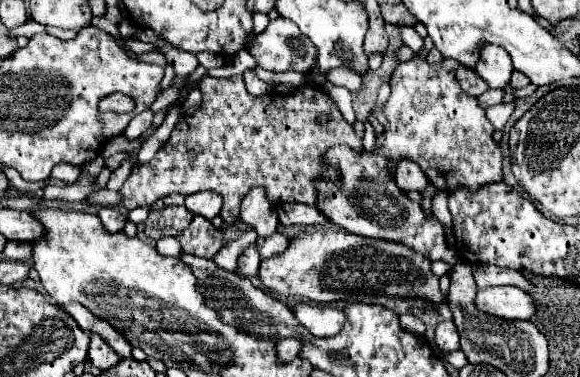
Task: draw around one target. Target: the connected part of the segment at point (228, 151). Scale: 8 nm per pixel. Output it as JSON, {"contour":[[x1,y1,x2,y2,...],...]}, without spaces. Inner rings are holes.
{"contour":[[242,75,216,79,216,77,204,77,198,81,198,89,202,91,202,105,192,113,184,115,180,123,170,133,170,139,158,149,152,161,148,163,136,163,130,177,120,189,122,195,122,207,124,209,136,209,152,205,154,201,170,195,190,195,196,191,212,189,224,197,222,205,222,219,228,225,234,225,240,221,240,203,250,193,252,187,262,187,266,191,268,201,276,207,282,203,304,203,304,205,318,205,318,183,334,183,342,185,342,175,338,167,332,167,324,161,324,153,334,145,348,145,354,151,362,151,362,139,356,137,354,127,348,125,338,111,336,103,328,97,322,85,318,83,302,83,292,93,280,95,276,91,264,93,264,95,250,95,246,91],[320,115,328,115,326,125,318,121]]}

